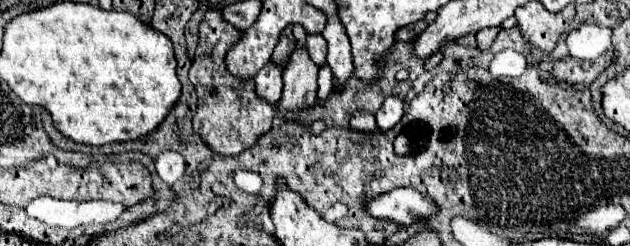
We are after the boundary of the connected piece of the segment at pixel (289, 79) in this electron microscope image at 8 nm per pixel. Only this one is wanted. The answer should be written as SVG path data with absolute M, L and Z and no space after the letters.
M299 49L291 55L287 69L283 71L283 97L277 103L277 109L285 113L299 113L311 109L317 97L317 73L319 67L311 61L305 49Z

